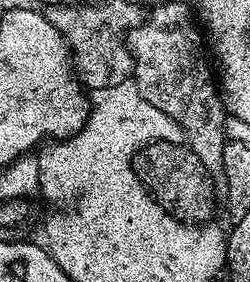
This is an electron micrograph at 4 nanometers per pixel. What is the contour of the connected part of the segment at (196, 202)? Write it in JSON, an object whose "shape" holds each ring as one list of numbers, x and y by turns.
{"shape":[[156,142,145,145,135,159,134,172,147,192,158,201,159,206,177,220,184,224,213,221,215,177,210,175,204,162,200,162,198,155,185,143]]}

